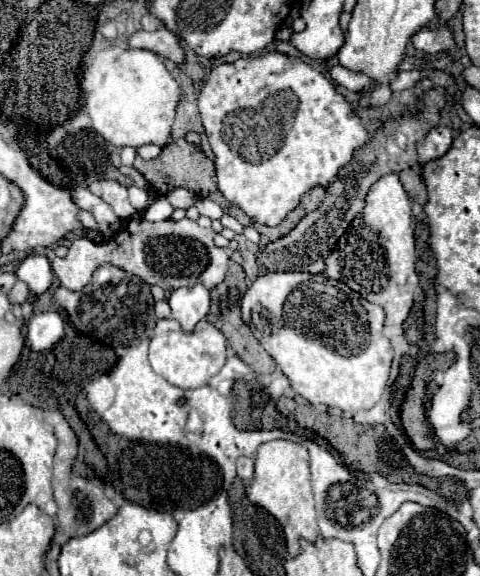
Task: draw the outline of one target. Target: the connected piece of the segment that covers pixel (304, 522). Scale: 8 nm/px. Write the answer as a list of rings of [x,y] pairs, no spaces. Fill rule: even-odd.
[[[273,440],[263,444],[257,450],[255,458],[255,476],[251,484],[247,486],[247,498],[251,504],[261,506],[267,510],[275,520],[281,524],[287,552],[291,556],[297,556],[301,546],[301,540],[315,542],[317,532],[317,520],[315,520],[315,504],[313,504],[313,492],[311,492],[311,472],[309,472],[309,452],[305,446],[287,442],[287,440]]]

